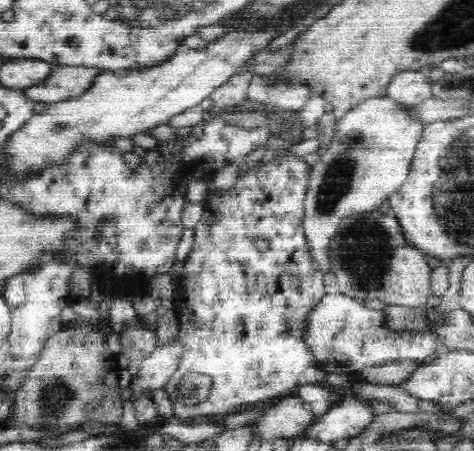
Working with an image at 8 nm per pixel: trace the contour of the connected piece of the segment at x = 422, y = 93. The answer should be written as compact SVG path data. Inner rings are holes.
M400 70L389 77L385 92L388 96L406 101L408 105L418 105L430 99L432 82L422 70Z

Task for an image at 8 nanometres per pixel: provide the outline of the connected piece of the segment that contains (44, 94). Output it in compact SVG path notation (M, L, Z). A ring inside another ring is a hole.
M54 65L44 80L25 89L26 95L36 101L67 101L84 94L106 72L96 66Z

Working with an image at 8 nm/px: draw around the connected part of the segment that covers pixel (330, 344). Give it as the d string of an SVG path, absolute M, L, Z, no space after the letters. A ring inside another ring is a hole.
M344 293L326 294L308 321L306 340L314 349L316 365L327 372L358 372L361 368L396 359L424 362L436 349L437 335L433 330L396 330L390 327L386 308L370 308L366 306L366 299Z

